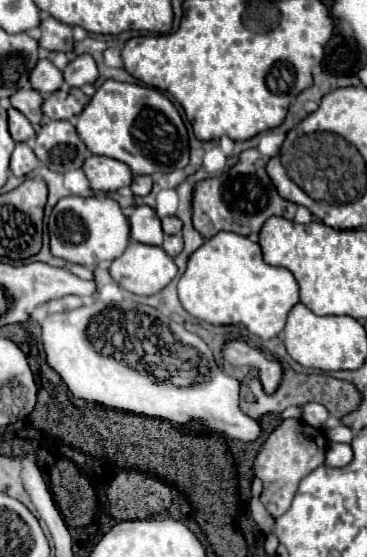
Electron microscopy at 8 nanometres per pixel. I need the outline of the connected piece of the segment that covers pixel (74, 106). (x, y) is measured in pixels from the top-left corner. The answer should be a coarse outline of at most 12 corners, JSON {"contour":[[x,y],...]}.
{"contour":[[62,88],[44,100],[50,120],[76,118],[86,106],[80,88]]}

